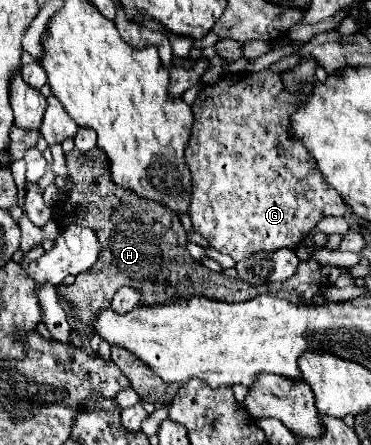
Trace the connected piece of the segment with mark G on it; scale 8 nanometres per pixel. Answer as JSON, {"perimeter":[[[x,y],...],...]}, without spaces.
{"perimeter":[[[271,69],[259,73],[227,73],[217,83],[205,85],[191,105],[195,123],[185,147],[185,161],[191,171],[191,203],[189,217],[193,229],[201,233],[211,247],[231,255],[235,261],[257,251],[277,251],[283,247],[295,249],[307,233],[327,215],[343,217],[347,207],[337,191],[333,191],[319,173],[307,149],[289,139],[289,117],[301,103],[303,93],[309,93],[313,83],[307,83],[301,93],[289,95],[281,83],[281,75]]]}

